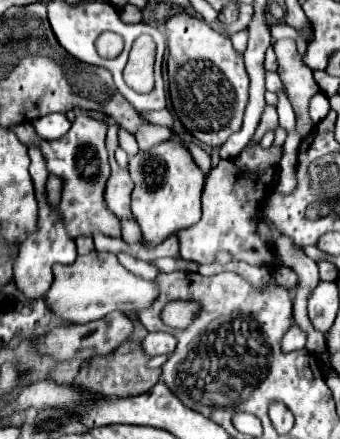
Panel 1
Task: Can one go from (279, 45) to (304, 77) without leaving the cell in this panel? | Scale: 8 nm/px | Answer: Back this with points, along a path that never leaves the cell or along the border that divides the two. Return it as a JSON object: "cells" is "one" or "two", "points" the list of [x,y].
{"cells":"one","points":[[289,64]]}

